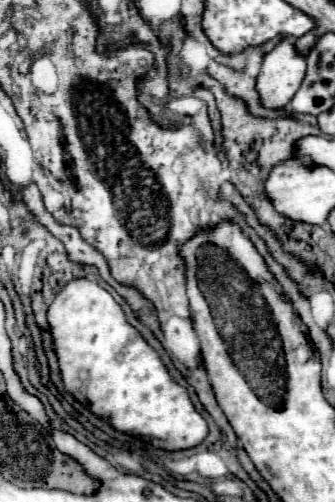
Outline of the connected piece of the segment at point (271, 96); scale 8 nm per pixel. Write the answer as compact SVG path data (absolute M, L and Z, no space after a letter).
M284 37L264 59L258 75L256 89L262 103L272 109L282 109L290 103L294 93L300 89L306 75L306 55Z

